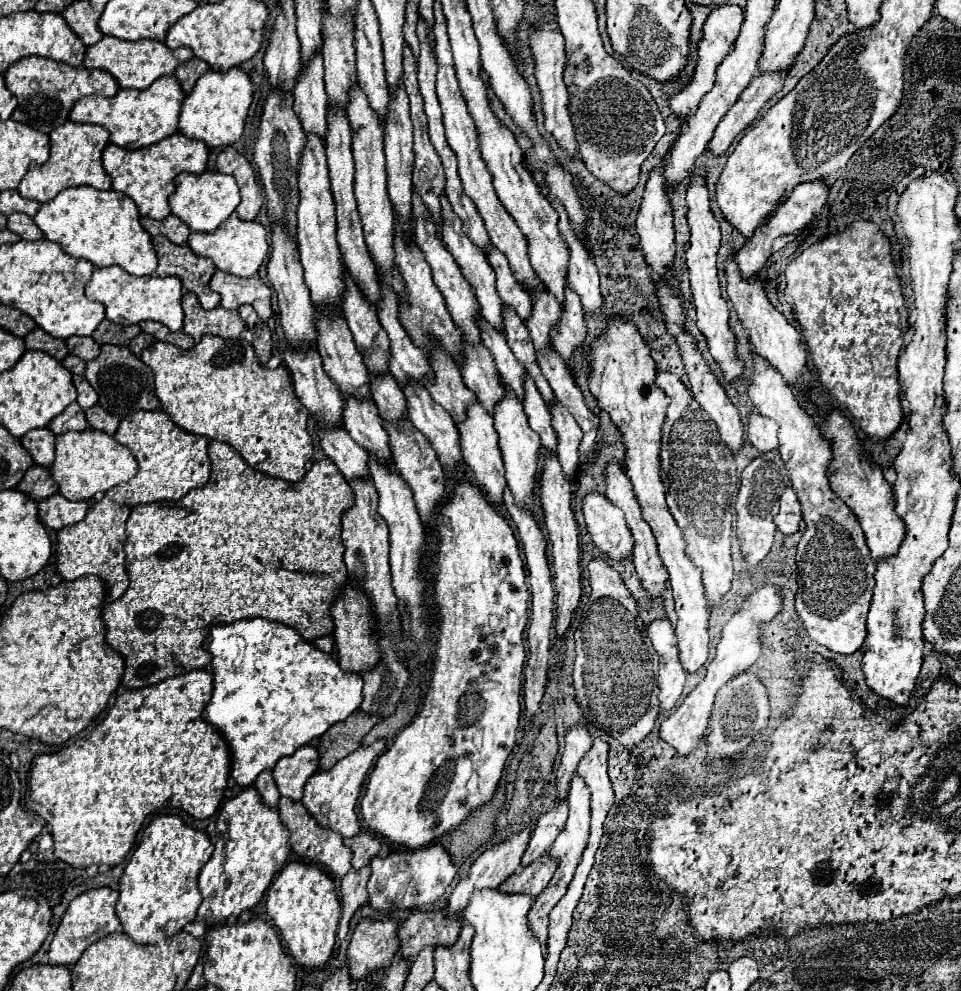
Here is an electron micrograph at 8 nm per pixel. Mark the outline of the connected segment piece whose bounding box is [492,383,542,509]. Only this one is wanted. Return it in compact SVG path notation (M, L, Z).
M502 383L502 387L504 387L506 393L496 403L492 417L494 417L494 429L498 433L498 447L500 447L500 453L502 453L504 467L506 467L506 481L508 481L508 487L512 489L512 493L516 497L516 503L520 507L532 509L534 481L536 481L536 473L538 473L538 453L540 453L542 445L540 445L540 439L538 439L538 433L534 433L530 429L528 419L524 417L522 403L514 395L514 391L504 383Z

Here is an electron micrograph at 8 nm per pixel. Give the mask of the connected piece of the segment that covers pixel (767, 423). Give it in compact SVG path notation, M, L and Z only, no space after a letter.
M750 413L746 439L760 453L768 453L778 447L778 425L772 419L762 417L760 413Z

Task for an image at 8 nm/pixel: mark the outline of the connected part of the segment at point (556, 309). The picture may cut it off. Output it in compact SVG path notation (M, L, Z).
M548 289L544 291L532 291L532 313L524 321L536 351L544 351L550 347L550 329L560 317L560 303Z

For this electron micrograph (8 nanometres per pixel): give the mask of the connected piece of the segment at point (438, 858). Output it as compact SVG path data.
M442 845L392 851L386 859L372 857L370 867L372 875L368 881L368 895L370 895L370 905L378 911L434 905L456 875L456 867Z

